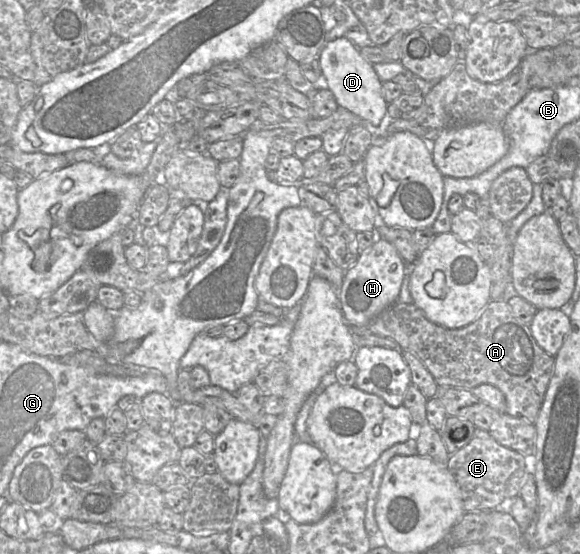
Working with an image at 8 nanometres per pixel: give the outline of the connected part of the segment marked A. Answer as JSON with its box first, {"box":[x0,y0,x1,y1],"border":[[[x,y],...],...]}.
{"box":[366,300,555,423],"border":[[[491,300],[474,322],[459,329],[448,329],[431,322],[414,303],[396,302],[371,319],[366,328],[370,333],[390,338],[402,349],[414,353],[431,373],[437,385],[471,390],[480,384],[491,384],[504,394],[506,414],[524,418],[531,423],[537,420],[553,375],[555,357],[538,345],[530,326],[513,315],[507,301]]]}

